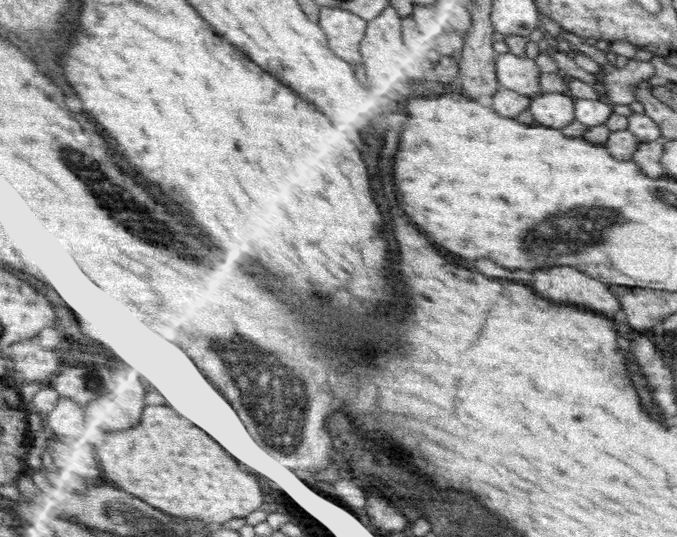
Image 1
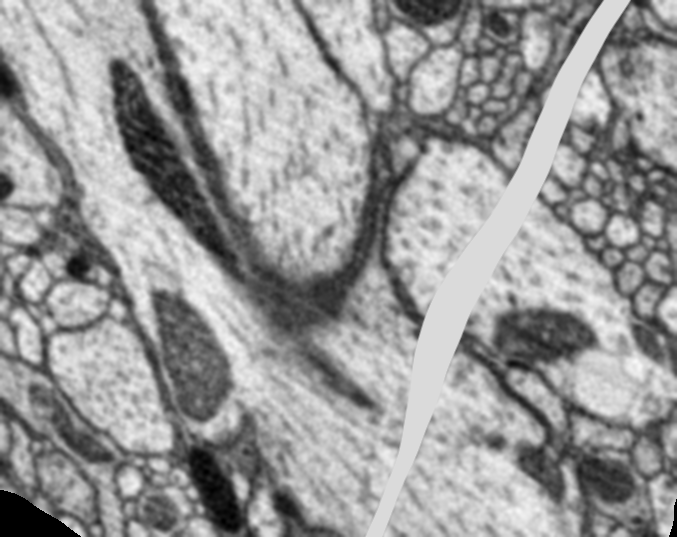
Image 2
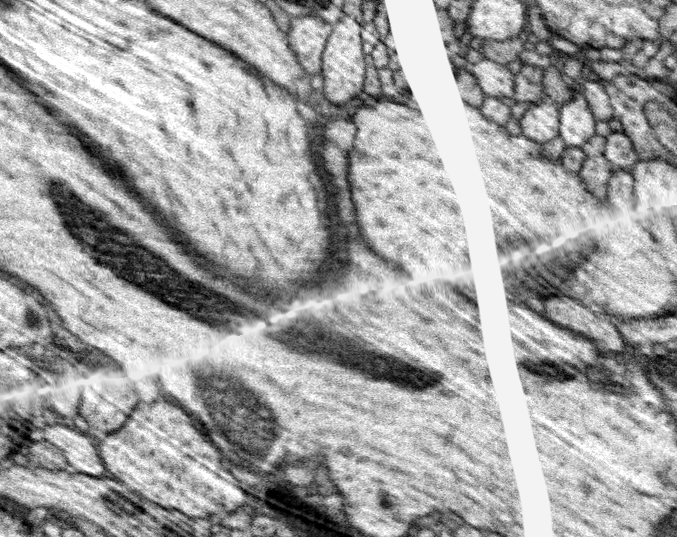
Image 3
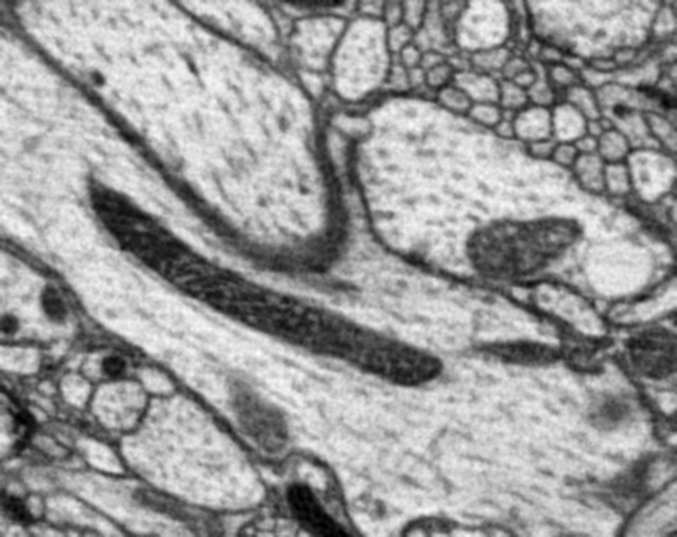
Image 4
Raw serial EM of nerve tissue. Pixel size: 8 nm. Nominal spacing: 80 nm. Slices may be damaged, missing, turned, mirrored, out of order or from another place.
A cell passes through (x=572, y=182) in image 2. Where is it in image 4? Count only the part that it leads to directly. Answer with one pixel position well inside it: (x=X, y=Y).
(x=481, y=89)

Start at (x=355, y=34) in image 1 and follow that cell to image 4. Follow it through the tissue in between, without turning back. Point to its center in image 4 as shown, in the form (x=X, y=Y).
(x=311, y=46)

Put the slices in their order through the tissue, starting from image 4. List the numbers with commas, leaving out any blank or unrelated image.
4, 3, 2, 1

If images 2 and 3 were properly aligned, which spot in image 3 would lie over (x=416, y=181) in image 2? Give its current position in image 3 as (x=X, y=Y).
(x=371, y=161)

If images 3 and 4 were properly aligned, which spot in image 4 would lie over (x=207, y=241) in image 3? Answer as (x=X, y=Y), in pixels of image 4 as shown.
(x=230, y=230)

